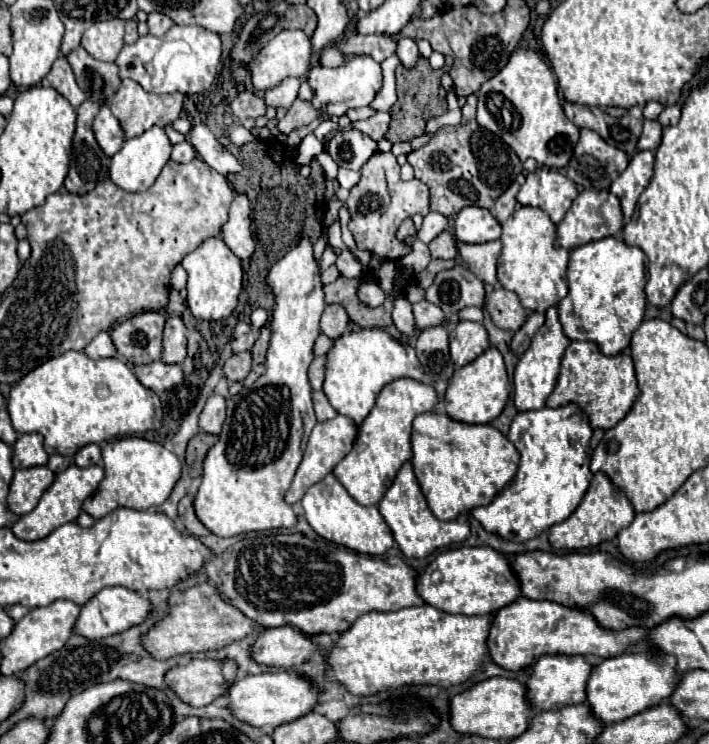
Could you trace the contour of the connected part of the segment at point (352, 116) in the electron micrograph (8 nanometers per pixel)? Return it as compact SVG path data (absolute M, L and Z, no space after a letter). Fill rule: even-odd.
M365 106L365 108L351 108L351 110L347 110L347 118L349 118L351 122L365 120L365 118L369 118L369 116L373 116L373 114L375 114L375 110L371 110L369 106Z

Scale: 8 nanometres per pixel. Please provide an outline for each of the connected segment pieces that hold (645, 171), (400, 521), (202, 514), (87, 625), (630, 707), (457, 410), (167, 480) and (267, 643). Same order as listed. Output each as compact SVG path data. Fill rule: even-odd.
M649 150L637 152L631 158L629 166L623 170L623 174L619 174L619 178L611 184L611 192L621 200L625 222L631 220L637 198L641 196L641 192L645 190L645 186L653 176L653 164L655 164L653 152Z
M409 462L399 470L393 486L385 492L383 500L379 502L379 512L385 518L385 522L391 526L393 536L395 536L401 552L407 558L427 558L435 550L463 542L469 536L469 518L467 516L459 516L457 520L451 520L451 522L441 522L431 514L431 510L425 502L425 496L419 488L419 482L413 474L412 464Z
M303 238L299 246L271 268L267 284L277 296L277 308L271 318L271 344L265 360L267 372L257 378L255 388L249 392L227 398L227 420L219 442L207 452L203 482L195 496L199 520L221 538L271 528L293 528L297 524L297 514L285 502L285 492L303 458L301 406L311 402L307 370L313 362L313 344L319 336L319 318L325 308L313 244ZM259 460L273 462L259 464Z
M105 588L97 596L93 596L87 604L81 606L81 614L75 624L75 634L81 634L91 640L107 638L145 622L149 614L151 614L151 602L139 592L131 592L129 588Z
M621 654L607 660L601 660L587 682L587 700L591 704L593 714L605 722L615 724L625 718L631 718L647 708L653 708L665 700L669 700L671 692L679 682L679 672L675 666L675 658L669 656L669 664L657 668L651 660L651 654Z
M489 348L473 362L455 370L455 374L449 380L447 394L445 394L445 412L449 418L457 422L489 424L503 412L509 400L509 392L511 388L509 388L509 378L507 378L503 356L497 348Z
M135 436L107 442L103 446L103 468L103 482L99 484L97 492L83 502L83 510L93 518L103 518L119 506L133 510L149 510L153 506L161 506L181 478L181 464L173 452L157 442Z
M281 626L281 628L267 628L259 634L257 642L253 644L253 660L265 666L275 668L293 668L307 662L317 652L315 642L311 636L303 632Z

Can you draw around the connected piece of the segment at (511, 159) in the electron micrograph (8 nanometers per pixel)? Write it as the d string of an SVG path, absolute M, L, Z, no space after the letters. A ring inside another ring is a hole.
M467 96L461 124L443 126L431 138L431 142L419 150L413 150L407 160L415 168L415 178L427 184L431 194L431 210L453 218L465 206L493 208L495 200L511 186L511 182L523 172L517 154L493 132L481 128L475 120L477 98Z

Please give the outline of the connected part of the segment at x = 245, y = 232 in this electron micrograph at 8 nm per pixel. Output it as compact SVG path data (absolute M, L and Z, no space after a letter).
M237 194L229 208L229 220L221 230L221 240L241 260L249 260L255 252L251 230L251 202L245 194Z

